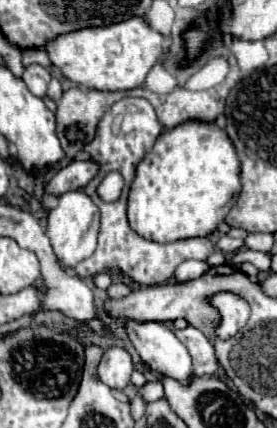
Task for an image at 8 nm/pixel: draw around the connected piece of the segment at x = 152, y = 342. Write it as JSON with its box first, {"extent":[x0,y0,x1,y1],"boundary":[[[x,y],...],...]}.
{"extent":[127,322,197,386],"boundary":[[[127,322],[127,334],[141,360],[157,374],[179,380],[183,386],[197,376],[187,348],[161,322]]]}

